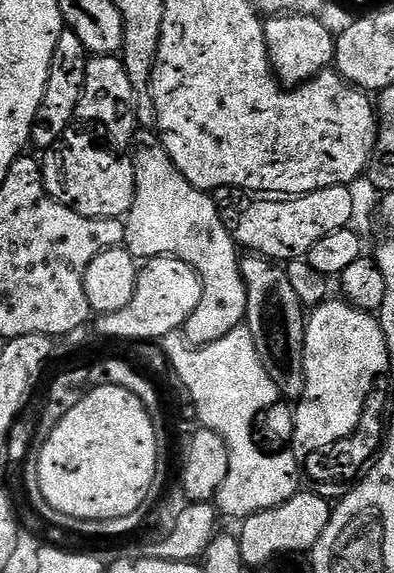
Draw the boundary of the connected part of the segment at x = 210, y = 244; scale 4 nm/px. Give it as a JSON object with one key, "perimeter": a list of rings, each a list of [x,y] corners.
{"perimeter":[[[160,143],[143,145],[134,156],[131,156],[131,163],[134,198],[128,216],[124,217],[123,247],[141,262],[151,261],[156,256],[174,256],[176,260],[187,262],[187,266],[191,266],[201,279],[202,294],[195,314],[191,314],[185,323],[183,329],[185,343],[194,348],[202,348],[211,342],[219,342],[219,338],[231,334],[231,330],[242,327],[245,318],[245,287],[241,278],[239,249],[233,243],[229,229],[225,227],[216,199],[208,191],[191,186],[187,178],[183,178],[181,171],[171,162],[171,158]]]}

